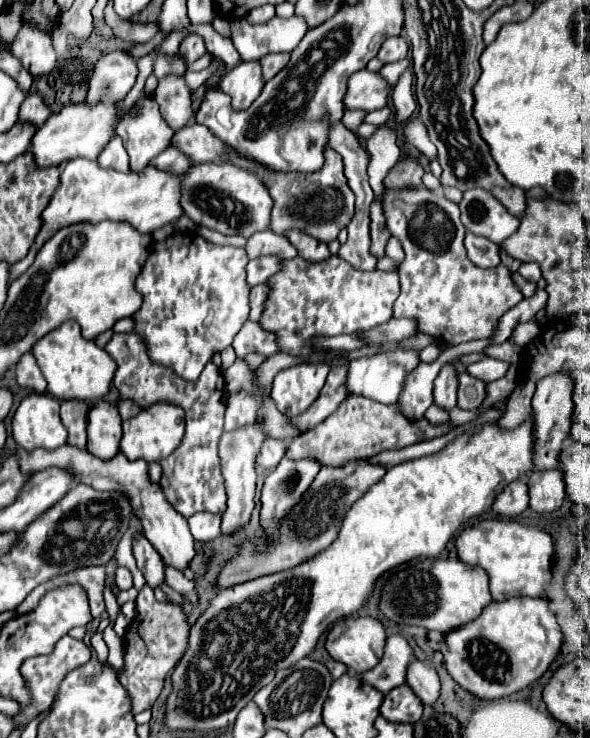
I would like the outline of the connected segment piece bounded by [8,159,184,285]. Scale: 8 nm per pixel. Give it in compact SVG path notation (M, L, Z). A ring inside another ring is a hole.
M72 159L72 163L64 163L60 175L60 189L52 195L48 207L42 213L42 229L30 249L30 253L20 261L10 265L8 285L18 279L34 261L36 251L62 227L80 223L80 221L126 221L142 233L154 233L156 229L176 223L184 209L180 207L180 179L184 175L172 175L168 171L160 171L156 167L146 167L142 173L120 173L114 169L104 169L96 161L90 159Z

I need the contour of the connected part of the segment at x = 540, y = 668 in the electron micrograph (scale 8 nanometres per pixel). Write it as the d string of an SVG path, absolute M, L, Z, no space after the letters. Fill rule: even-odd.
M516 597L516 599L506 599L506 601L492 601L480 617L476 617L472 623L466 623L464 627L458 627L444 637L444 665L452 679L472 695L480 699L498 699L512 695L516 691L526 689L532 681L540 679L554 657L558 655L562 645L562 633L558 627L558 621L554 613L548 609L548 601L540 597Z

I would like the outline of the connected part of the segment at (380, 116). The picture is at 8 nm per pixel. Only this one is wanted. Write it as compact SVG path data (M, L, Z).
M382 107L370 115L366 115L366 123L374 123L374 125L382 125L388 123L388 119L392 117L392 107Z

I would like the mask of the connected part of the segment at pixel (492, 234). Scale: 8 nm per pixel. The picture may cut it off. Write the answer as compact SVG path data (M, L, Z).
M480 189L464 191L460 211L462 223L468 231L472 231L474 235L482 235L496 245L504 243L504 239L514 235L520 225L520 219L510 215L498 199L492 199L488 191Z

